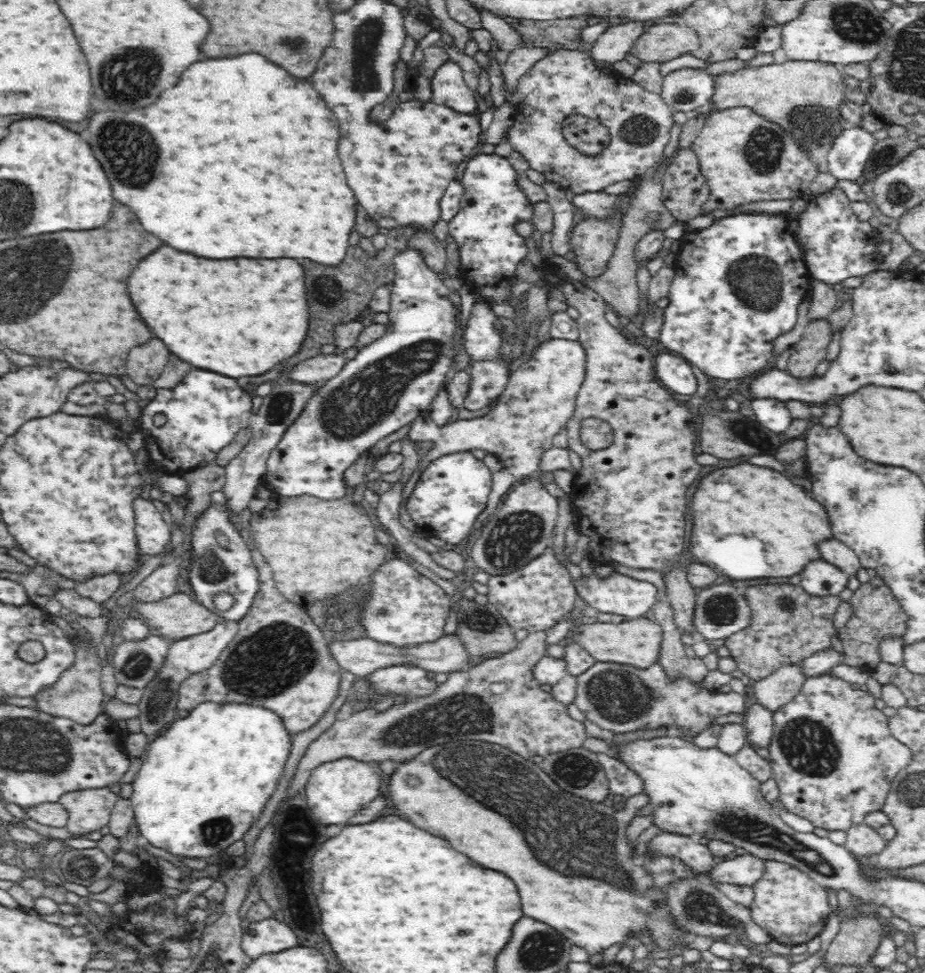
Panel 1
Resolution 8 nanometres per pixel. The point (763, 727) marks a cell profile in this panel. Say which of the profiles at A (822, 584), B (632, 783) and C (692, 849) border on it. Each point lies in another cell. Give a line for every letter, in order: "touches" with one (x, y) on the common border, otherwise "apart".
A: apart
B: apart
C: apart

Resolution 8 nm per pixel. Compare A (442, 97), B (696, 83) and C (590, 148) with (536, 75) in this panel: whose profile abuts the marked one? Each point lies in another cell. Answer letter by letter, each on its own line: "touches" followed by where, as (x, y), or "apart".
A: apart
B: touches (666, 103)
C: touches (575, 147)

